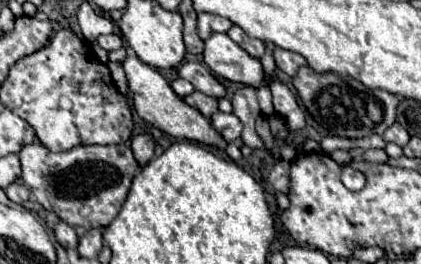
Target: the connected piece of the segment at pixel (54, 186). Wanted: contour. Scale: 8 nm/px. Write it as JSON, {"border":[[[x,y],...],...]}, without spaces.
{"border":[[[31,143],[25,145],[19,151],[19,159],[21,159],[21,177],[25,181],[25,187],[35,195],[35,199],[49,211],[53,211],[59,219],[63,219],[69,225],[81,225],[85,229],[93,229],[93,227],[107,227],[115,215],[119,213],[135,171],[139,169],[133,151],[119,143],[119,145],[77,145],[69,151],[61,151],[61,153],[51,153],[47,147],[43,147],[41,143]]]}

